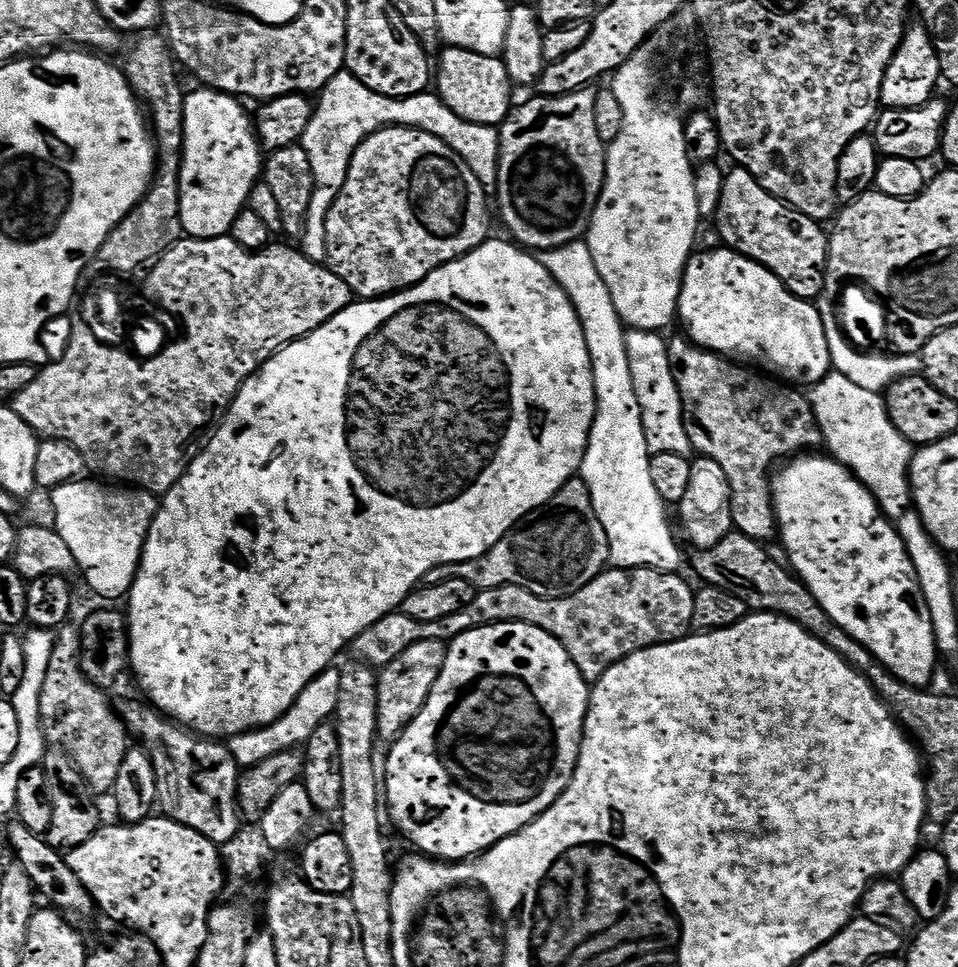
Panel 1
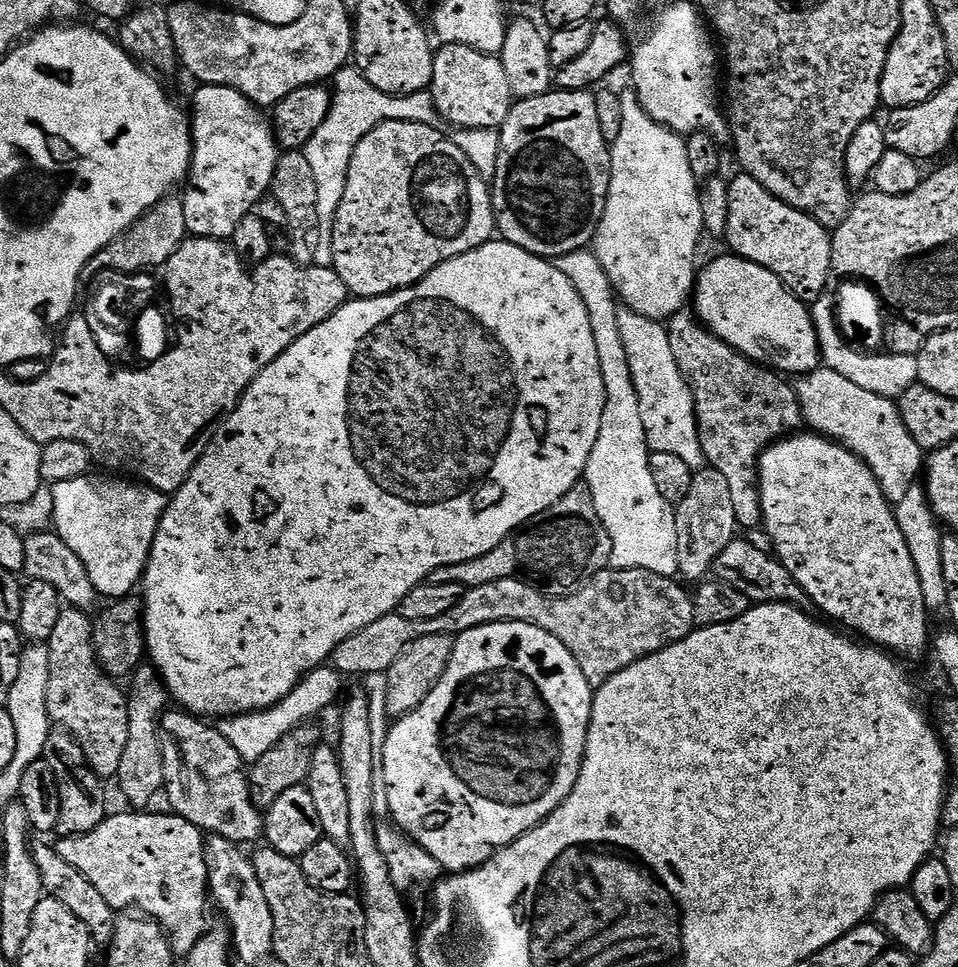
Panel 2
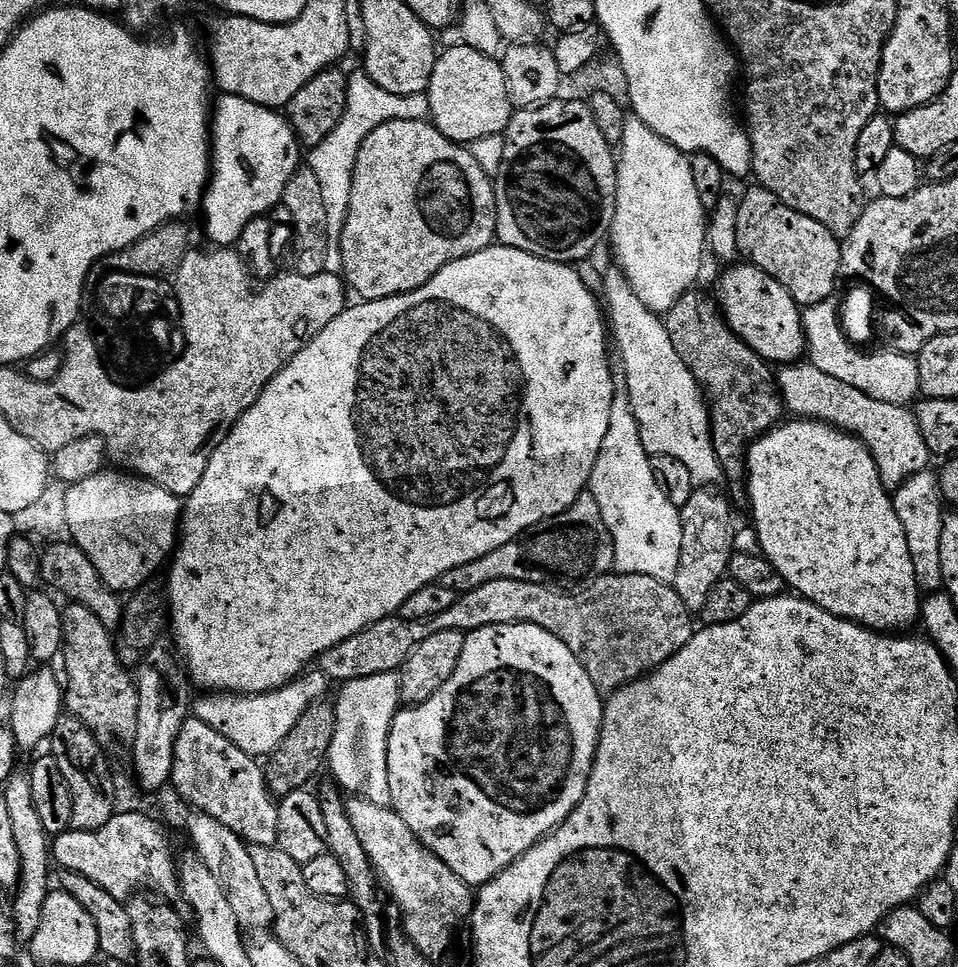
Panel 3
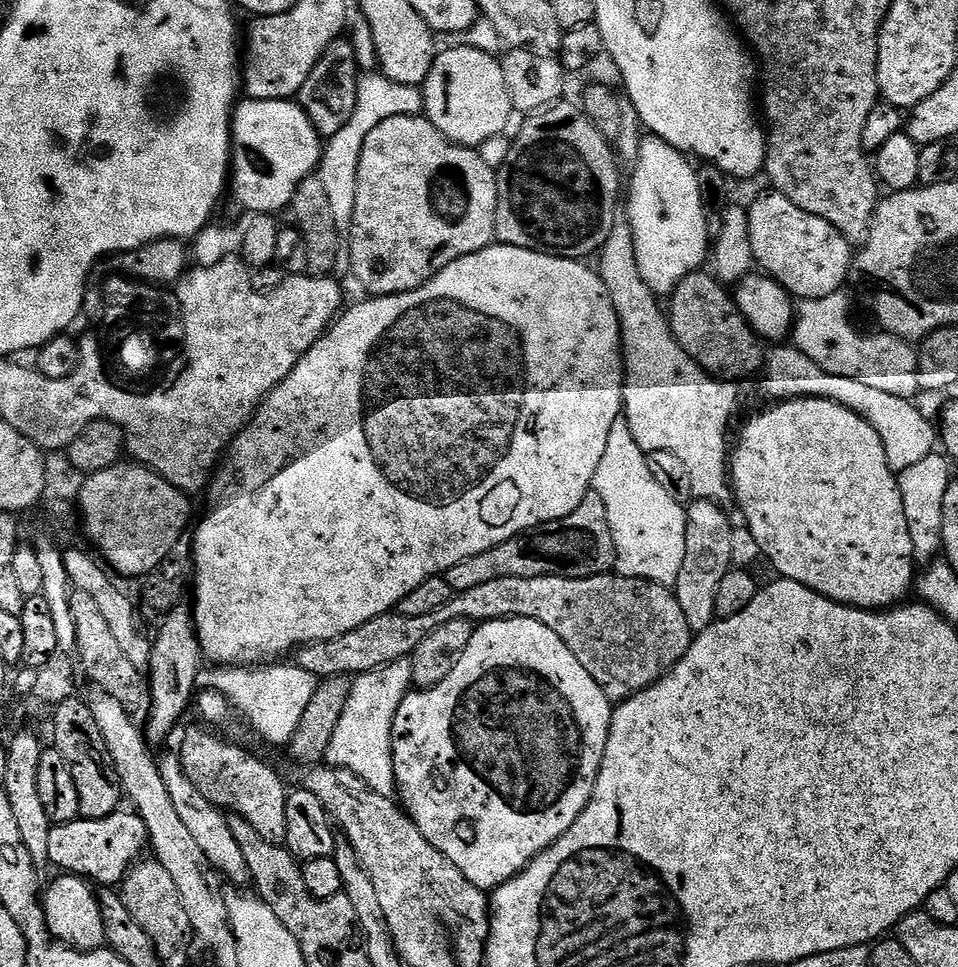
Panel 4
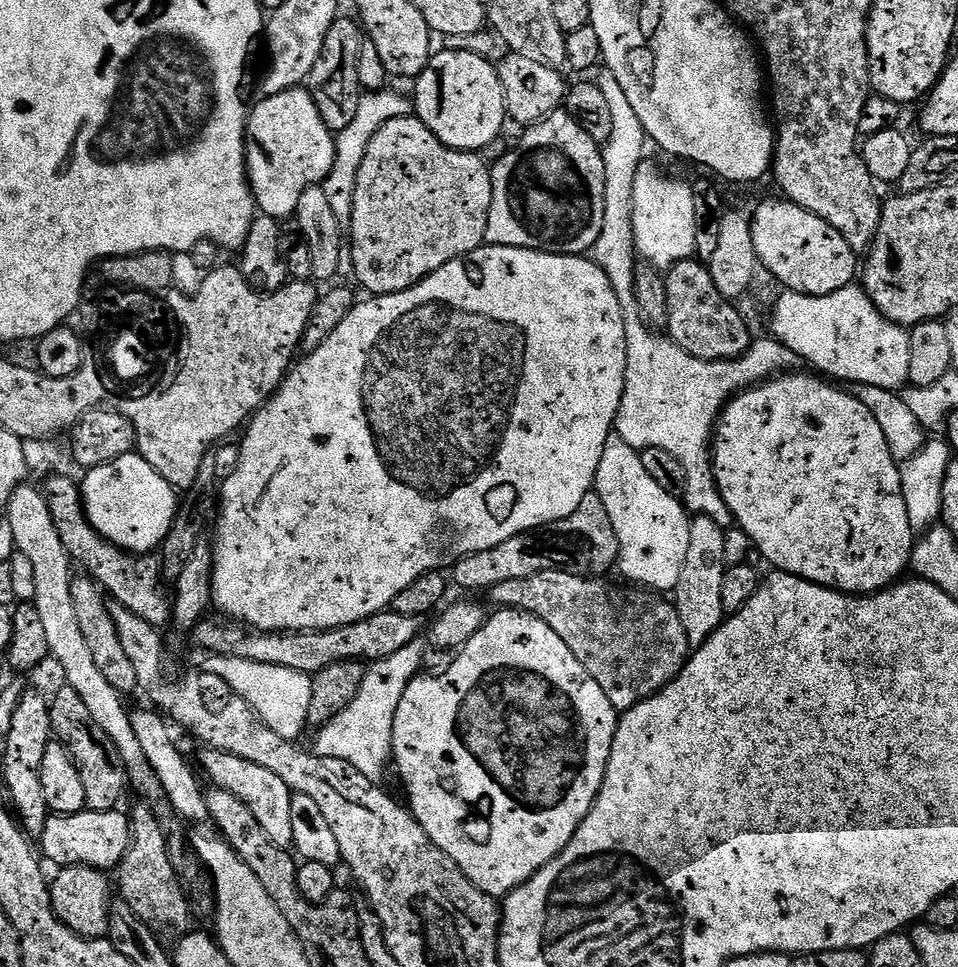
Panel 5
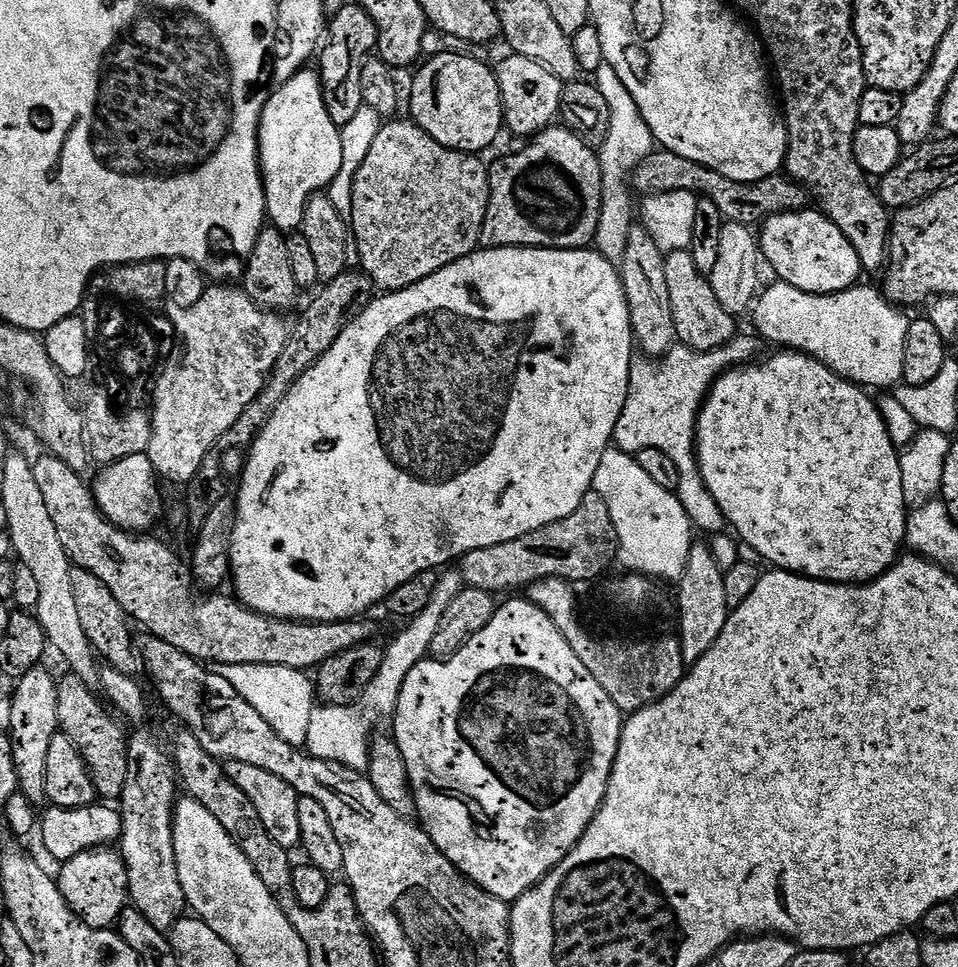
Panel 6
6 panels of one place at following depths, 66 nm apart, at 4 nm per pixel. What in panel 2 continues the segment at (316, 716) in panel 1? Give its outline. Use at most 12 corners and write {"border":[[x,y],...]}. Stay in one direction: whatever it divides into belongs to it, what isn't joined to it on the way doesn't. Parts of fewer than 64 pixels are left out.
{"border":[[315,668],[273,708],[218,724],[245,762],[339,701],[342,677]]}

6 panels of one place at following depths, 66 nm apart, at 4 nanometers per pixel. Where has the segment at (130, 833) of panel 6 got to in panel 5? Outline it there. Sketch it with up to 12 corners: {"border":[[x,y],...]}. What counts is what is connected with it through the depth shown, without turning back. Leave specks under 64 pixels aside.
{"border":[[130,812],[118,896],[157,936],[187,936],[186,888],[165,825]]}

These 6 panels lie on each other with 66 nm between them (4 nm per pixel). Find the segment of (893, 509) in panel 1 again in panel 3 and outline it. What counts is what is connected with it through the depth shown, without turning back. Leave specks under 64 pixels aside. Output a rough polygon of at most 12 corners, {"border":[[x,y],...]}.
{"border":[[811,362],[775,373],[796,418],[851,432],[885,488],[929,467],[915,415]]}

